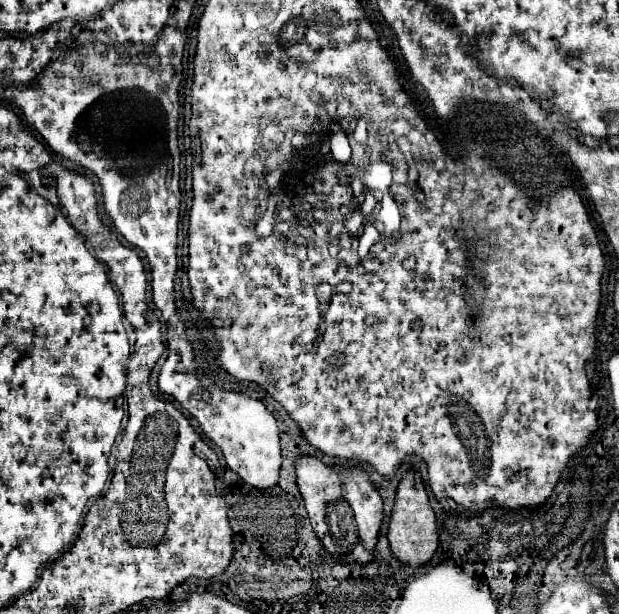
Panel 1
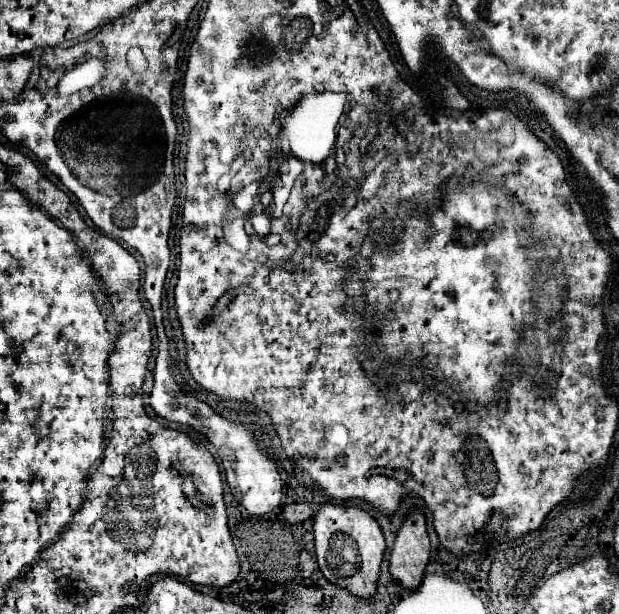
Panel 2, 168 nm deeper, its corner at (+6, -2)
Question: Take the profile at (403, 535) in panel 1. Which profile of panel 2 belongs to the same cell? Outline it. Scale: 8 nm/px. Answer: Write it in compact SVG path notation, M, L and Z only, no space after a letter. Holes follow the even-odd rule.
M411 509L397 531L391 559L389 559L389 571L393 579L397 579L405 589L417 589L425 565L429 561L429 535L425 517L419 509Z

